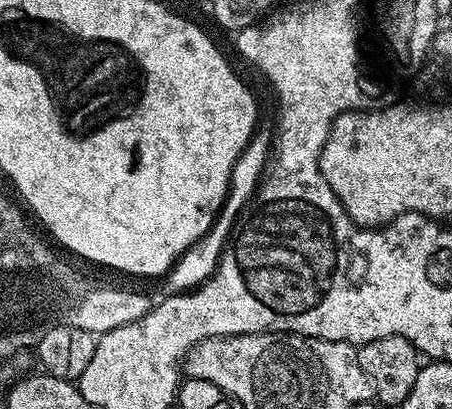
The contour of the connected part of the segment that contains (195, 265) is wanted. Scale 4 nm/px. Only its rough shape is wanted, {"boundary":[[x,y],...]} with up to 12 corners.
{"boundary":[[261,117],[233,167],[213,227],[163,279],[165,295],[206,283],[273,149],[275,121]]}

